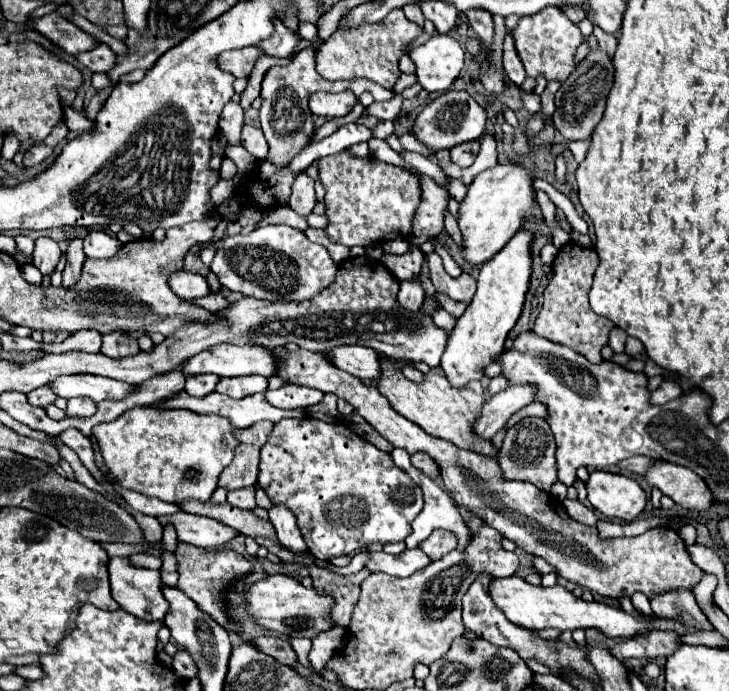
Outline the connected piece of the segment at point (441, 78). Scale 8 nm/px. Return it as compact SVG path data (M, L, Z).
M433 35L409 53L417 67L417 79L431 93L447 91L463 69L463 49L451 35Z

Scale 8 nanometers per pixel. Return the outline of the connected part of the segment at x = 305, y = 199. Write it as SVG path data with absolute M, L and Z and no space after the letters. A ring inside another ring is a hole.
M303 173L297 175L295 183L293 183L293 193L289 199L289 207L299 213L299 215L309 215L315 207L317 199L315 199L315 189L313 189L313 179Z

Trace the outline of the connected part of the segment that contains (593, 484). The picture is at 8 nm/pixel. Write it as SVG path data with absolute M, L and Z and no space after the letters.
M605 471L591 473L587 481L587 499L595 511L623 521L637 519L647 503L647 497L637 481Z

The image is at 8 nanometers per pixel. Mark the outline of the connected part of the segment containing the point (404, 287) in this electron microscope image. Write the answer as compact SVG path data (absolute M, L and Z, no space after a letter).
M401 281L401 289L399 289L399 303L401 307L409 309L409 311L417 311L425 299L423 287L419 283L413 281Z

